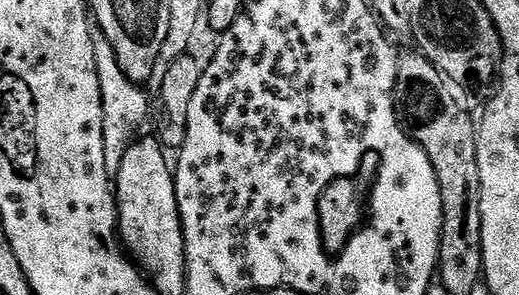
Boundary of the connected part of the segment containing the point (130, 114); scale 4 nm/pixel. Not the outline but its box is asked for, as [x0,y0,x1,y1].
[91,27,151,179]

